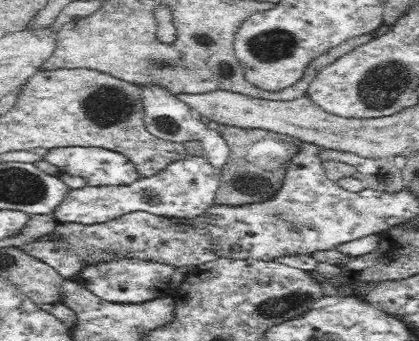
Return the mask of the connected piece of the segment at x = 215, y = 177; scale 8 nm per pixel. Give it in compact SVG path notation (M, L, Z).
M186 155L182 160L177 160L157 176L151 178L142 177L130 187L94 187L85 186L79 190L70 190L62 204L58 206L54 212L57 223L62 224L84 224L84 226L92 226L92 224L100 224L107 220L115 219L117 216L128 214L129 212L146 211L150 214L163 217L172 217L173 219L194 218L204 214L214 205L216 191L221 186L220 170L212 167L208 159L203 156Z

